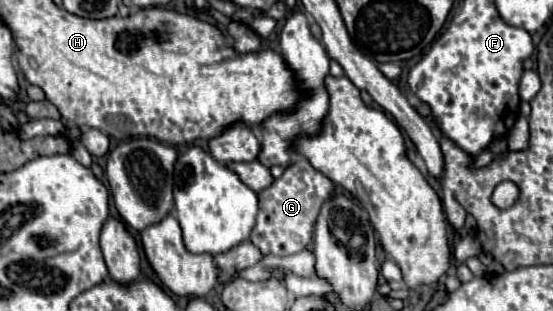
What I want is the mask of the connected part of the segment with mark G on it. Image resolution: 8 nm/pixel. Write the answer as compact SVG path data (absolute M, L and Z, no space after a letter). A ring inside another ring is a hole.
M298 155L294 161L296 163L286 167L280 179L274 179L270 187L258 193L260 211L256 227L250 233L250 243L256 245L262 255L286 257L310 247L318 211L334 191L334 183L324 173L314 169L306 157Z

